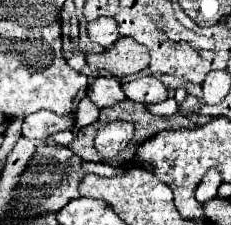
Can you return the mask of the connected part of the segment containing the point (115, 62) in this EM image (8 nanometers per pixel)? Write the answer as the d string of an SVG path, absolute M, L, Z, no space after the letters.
M122 36L106 52L102 52L102 54L88 54L86 62L88 62L92 72L108 70L116 78L126 78L130 74L136 74L136 72L148 68L150 56L148 56L146 46L138 44L130 36Z

